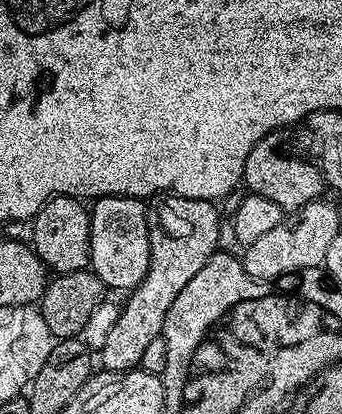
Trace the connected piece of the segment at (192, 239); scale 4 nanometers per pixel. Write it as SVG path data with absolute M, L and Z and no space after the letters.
M160 194L150 201L147 209L147 228L151 231L151 253L149 254L149 270L145 270L145 278L138 286L130 289L127 301L119 312L119 317L111 324L111 329L103 336L103 349L97 356L103 359L102 367L109 372L129 372L139 368L141 357L153 342L153 338L162 336L165 326L165 314L169 306L173 306L173 298L185 290L185 282L194 278L197 270L209 262L209 258L220 247L219 244L219 212L209 200L194 200L174 194Z

